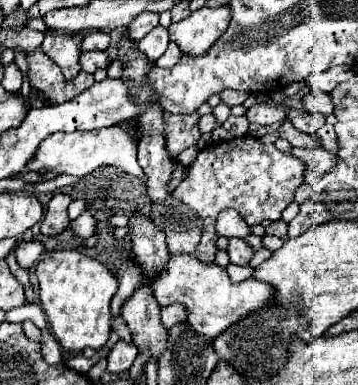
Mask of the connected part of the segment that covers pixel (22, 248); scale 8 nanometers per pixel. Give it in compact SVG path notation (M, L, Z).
M32 240L32 242L24 242L16 248L16 260L20 264L20 268L32 268L34 262L46 252L44 244L40 240Z

